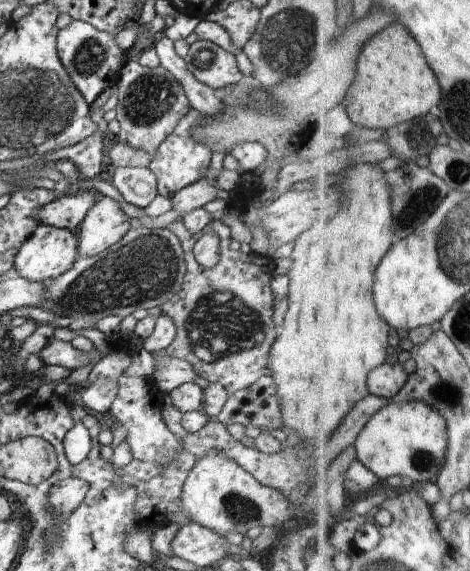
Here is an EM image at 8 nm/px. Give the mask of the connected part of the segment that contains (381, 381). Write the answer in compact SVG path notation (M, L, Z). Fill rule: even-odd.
M387 362L383 367L377 368L369 378L369 385L372 395L386 397L393 400L403 388L407 387L411 376L405 370L405 366L399 362L393 366Z

